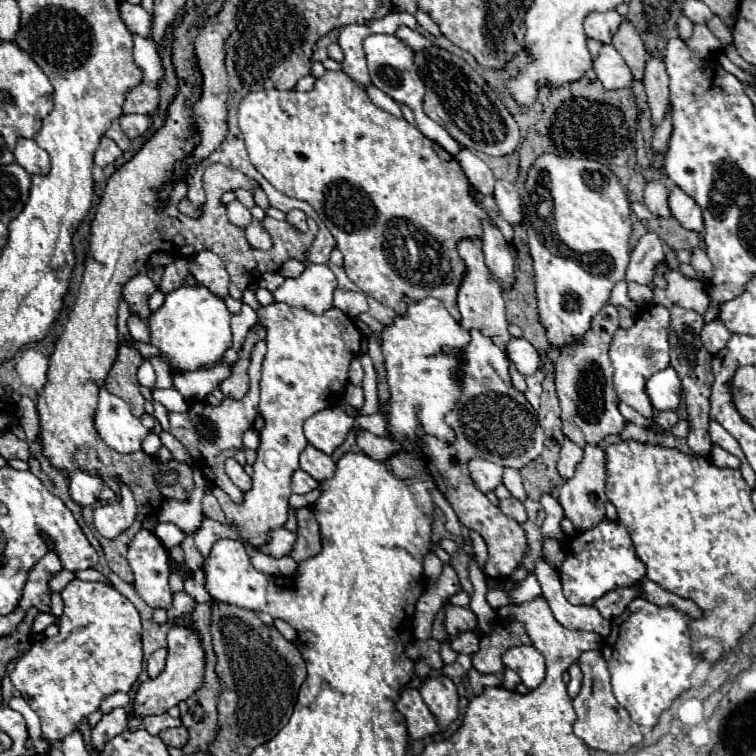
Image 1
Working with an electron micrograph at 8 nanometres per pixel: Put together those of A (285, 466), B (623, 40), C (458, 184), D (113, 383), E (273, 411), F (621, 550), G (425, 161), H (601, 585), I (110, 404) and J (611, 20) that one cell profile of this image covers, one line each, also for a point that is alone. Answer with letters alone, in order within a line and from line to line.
A E
B
C G
D
F H
I
J

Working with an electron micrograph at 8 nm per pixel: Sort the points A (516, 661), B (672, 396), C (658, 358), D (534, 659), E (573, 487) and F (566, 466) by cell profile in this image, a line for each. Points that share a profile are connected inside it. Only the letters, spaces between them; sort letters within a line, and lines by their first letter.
A D
B
C
E
F

